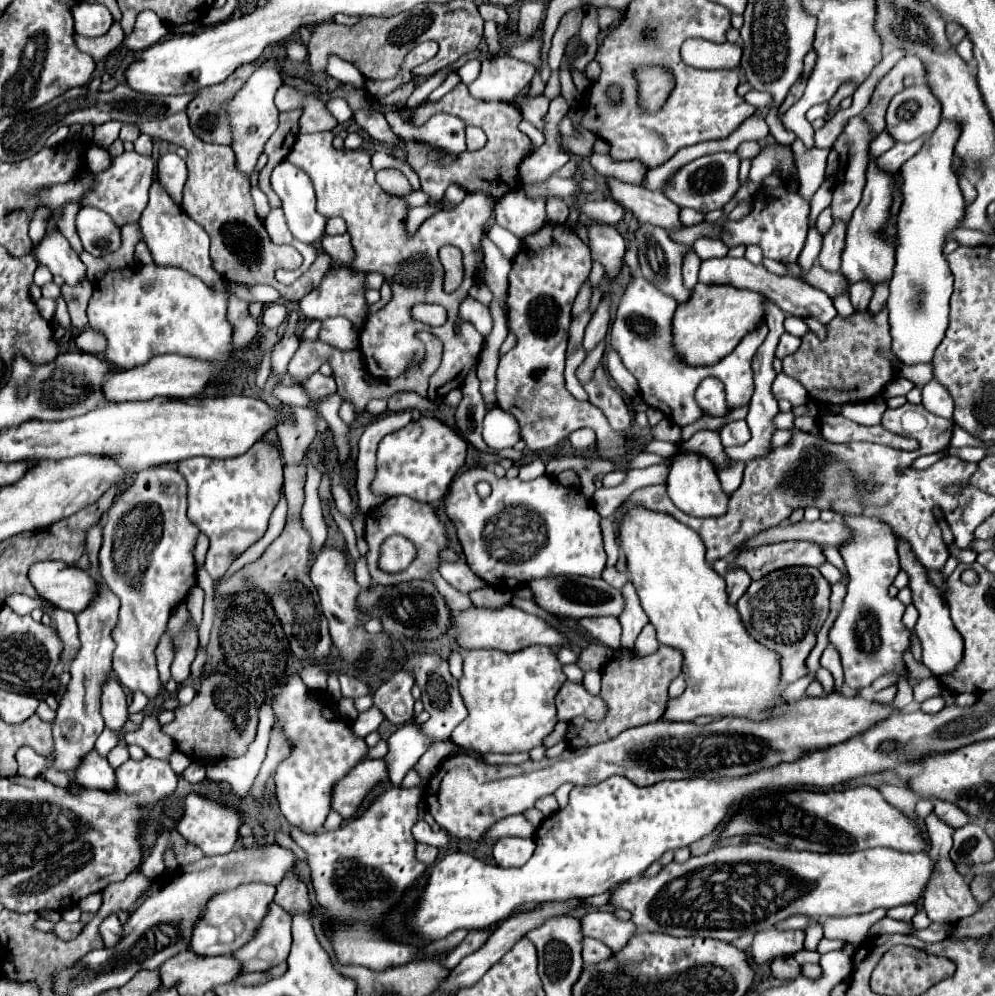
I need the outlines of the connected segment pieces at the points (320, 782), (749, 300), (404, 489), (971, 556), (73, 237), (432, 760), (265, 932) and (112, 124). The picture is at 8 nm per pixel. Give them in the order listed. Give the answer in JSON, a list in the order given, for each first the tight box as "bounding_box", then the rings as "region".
[{"bounding_box":[273,675,367,833],"region":[[[299,675],[287,677],[283,689],[273,699],[273,711],[283,721],[283,729],[287,737],[295,743],[293,753],[277,767],[275,785],[281,813],[289,821],[289,825],[297,827],[303,833],[317,833],[325,817],[329,813],[331,789],[333,785],[349,773],[359,761],[363,761],[367,745],[363,739],[351,733],[349,721],[335,719],[325,721],[321,717],[321,707],[325,703],[325,695],[311,693]]]},{"bounding_box":[671,283,763,367],"region":[[[697,283],[691,299],[687,303],[679,303],[675,309],[675,319],[671,321],[675,331],[675,351],[683,355],[683,363],[691,363],[691,367],[701,367],[703,363],[711,365],[729,355],[741,337],[755,329],[755,325],[763,319],[761,307],[763,295],[753,291],[743,291],[731,285],[705,285]]]},{"bounding_box":[371,417,467,503],"region":[[[435,417],[411,421],[407,427],[381,439],[377,449],[377,475],[371,483],[371,491],[383,497],[407,495],[423,503],[441,501],[457,471],[465,465],[467,447],[467,441],[459,433]]]},{"bounding_box":[949,545,977,565],"region":[[[950,545],[949,546],[949,552],[953,555],[955,555],[956,557],[959,557],[959,561],[961,561],[961,563],[967,563],[967,565],[971,565],[971,563],[973,563],[973,561],[975,561],[975,559],[977,559],[977,553],[975,553],[975,551],[971,551],[971,550],[959,550],[957,547],[955,547],[956,545]]]},{"bounding_box":[57,201,83,253],"region":[[[75,201],[63,205],[63,209],[61,209],[59,217],[57,217],[57,227],[67,237],[67,241],[71,243],[71,247],[77,253],[81,253],[83,247],[81,247],[81,241],[79,241],[77,231],[75,231],[75,215],[77,215],[77,211],[79,211],[79,203],[75,203]]]},{"bounding_box":[415,741,483,779],"region":[[[447,741],[447,743],[431,743],[427,747],[427,751],[421,755],[421,759],[417,761],[415,765],[415,771],[421,775],[421,779],[431,779],[435,775],[435,771],[439,769],[441,761],[447,759],[449,755],[453,753],[461,753],[461,755],[469,755],[469,757],[475,757],[475,759],[483,762],[481,755],[471,749],[463,749],[459,745],[455,745],[453,741]]]},{"bounding_box":[231,903,291,973],"region":[[[271,903],[263,923],[255,929],[255,935],[249,943],[231,953],[239,963],[243,963],[241,973],[249,971],[269,971],[287,959],[291,949],[291,917],[283,907]]]},{"bounding_box":[93,121,121,149],"region":[[[107,121],[103,125],[95,126],[93,144],[101,149],[107,149],[119,137],[119,129],[121,129],[119,121]]]}]

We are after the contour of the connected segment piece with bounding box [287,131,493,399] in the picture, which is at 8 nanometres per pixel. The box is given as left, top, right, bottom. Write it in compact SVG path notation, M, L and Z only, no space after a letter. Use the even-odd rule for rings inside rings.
M331 131L299 135L293 151L287 159L303 169L317 195L317 211L325 217L343 217L347 223L347 231L351 235L351 243L355 249L355 267L365 273L379 271L385 279L391 281L393 297L381 307L377 313L369 315L365 321L359 345L367 365L367 371L377 379L397 379L407 365L413 363L415 355L423 353L423 345L415 337L417 331L429 331L443 341L443 361L439 369L431 375L431 383L427 389L429 399L445 397L453 387L461 387L467 373L475 367L477 357L483 349L483 337L469 321L459 323L459 333L455 333L455 325L459 321L459 303L467 297L471 285L475 285L475 247L479 247L479 237L491 217L493 199L487 193L467 193L465 199L453 209L435 213L429 217L413 237L405 237L405 217L409 207L401 197L385 193L375 183L375 171L371 169L371 157L365 151L347 151L335 149L331 145L334 134ZM443 245L455 245L463 251L463 269L465 277L459 289L453 293L443 293L443 267L439 263L439 249ZM417 303L437 303L447 309L447 323L441 327L429 327L411 317L411 307Z

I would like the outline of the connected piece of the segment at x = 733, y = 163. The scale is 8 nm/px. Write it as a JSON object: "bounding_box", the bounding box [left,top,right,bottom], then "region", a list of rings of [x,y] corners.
{"bounding_box":[663,153,739,213],"region":[[[715,153],[707,157],[699,157],[689,165],[681,167],[663,187],[663,193],[677,203],[679,207],[691,207],[701,213],[709,213],[713,209],[725,207],[735,193],[739,191],[739,157],[737,153]]]}

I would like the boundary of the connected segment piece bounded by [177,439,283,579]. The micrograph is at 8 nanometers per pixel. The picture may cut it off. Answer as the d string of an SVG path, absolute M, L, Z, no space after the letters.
M259 439L245 455L213 461L209 457L191 457L181 461L177 471L187 481L187 517L209 537L205 569L213 579L219 579L227 573L231 563L267 531L283 485L279 449L271 441Z

